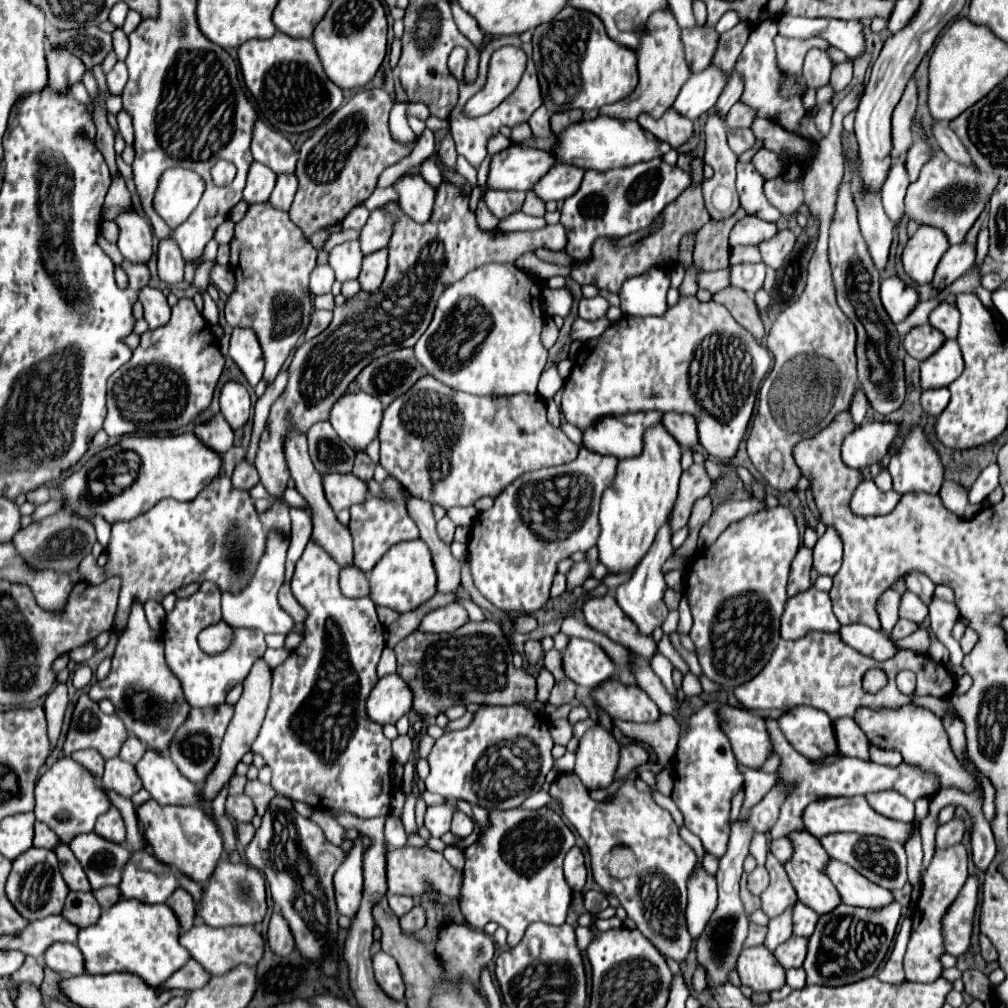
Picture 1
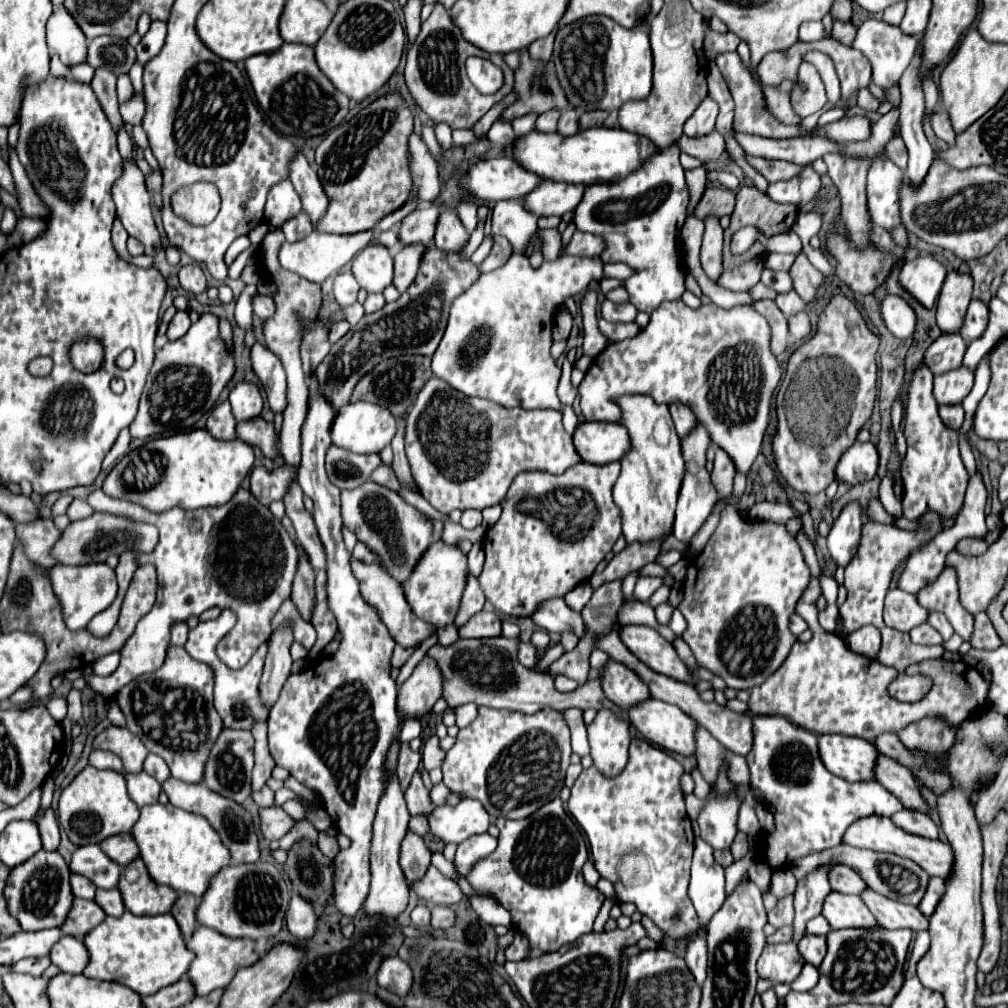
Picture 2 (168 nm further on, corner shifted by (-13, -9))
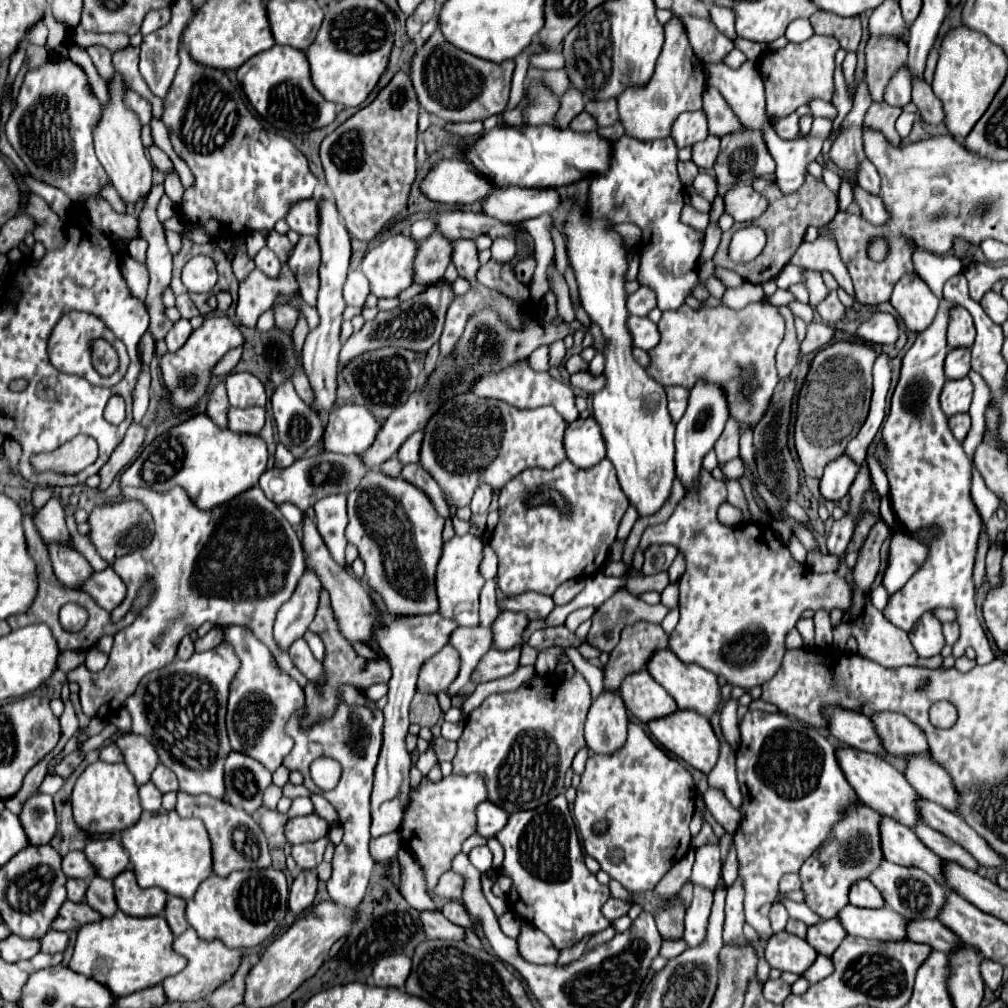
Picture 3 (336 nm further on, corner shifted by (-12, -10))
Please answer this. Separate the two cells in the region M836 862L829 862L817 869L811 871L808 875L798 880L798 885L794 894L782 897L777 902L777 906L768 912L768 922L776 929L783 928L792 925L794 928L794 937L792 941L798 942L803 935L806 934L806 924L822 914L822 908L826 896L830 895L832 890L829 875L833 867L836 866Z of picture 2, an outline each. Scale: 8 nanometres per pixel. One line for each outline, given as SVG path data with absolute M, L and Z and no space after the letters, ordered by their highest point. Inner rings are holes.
M829 862L811 871L808 875L798 880L798 885L793 894L794 903L794 937L792 941L798 942L806 934L806 924L822 914L826 896L832 890L829 875L836 862Z
M793 894L782 897L777 902L777 906L768 912L768 922L776 929L792 925L795 910L793 903Z

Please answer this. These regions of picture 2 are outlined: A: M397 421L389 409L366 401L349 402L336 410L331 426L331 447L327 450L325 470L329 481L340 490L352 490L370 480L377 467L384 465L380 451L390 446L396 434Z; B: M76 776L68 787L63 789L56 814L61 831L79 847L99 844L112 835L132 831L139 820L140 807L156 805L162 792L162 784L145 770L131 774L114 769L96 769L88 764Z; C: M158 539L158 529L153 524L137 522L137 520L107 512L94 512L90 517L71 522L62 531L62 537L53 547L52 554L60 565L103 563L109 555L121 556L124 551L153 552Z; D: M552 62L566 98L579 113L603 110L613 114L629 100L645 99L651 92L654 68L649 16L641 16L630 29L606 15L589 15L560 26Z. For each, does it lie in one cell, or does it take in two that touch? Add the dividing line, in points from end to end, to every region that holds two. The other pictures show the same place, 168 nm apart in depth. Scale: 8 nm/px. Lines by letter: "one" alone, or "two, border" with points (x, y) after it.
A: two, border (332, 444), (353, 452), (379, 453)
B: two, border (125, 773), (124, 779), (127, 794), (139, 807)
C: one
D: one

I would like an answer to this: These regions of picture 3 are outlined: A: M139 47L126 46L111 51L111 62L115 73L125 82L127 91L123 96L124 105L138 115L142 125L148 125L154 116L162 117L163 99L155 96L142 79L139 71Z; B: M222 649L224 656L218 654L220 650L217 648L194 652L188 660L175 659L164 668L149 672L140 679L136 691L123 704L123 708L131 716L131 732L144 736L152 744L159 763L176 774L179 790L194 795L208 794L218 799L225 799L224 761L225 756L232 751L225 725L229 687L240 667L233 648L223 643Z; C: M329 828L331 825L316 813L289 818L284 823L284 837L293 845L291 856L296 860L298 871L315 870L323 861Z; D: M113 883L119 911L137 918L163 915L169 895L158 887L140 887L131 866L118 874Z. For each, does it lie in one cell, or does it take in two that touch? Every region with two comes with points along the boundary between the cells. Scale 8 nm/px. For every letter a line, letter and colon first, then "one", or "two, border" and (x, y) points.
A: two, border (127, 89), (132, 89), (139, 93), (149, 103), (153, 115)
B: one
C: two, border (327, 836), (310, 841), (293, 845)
D: one

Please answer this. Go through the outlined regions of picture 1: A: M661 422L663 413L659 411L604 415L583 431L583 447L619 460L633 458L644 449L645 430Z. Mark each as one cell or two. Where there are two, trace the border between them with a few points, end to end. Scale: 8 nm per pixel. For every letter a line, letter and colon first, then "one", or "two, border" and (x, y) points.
A: one

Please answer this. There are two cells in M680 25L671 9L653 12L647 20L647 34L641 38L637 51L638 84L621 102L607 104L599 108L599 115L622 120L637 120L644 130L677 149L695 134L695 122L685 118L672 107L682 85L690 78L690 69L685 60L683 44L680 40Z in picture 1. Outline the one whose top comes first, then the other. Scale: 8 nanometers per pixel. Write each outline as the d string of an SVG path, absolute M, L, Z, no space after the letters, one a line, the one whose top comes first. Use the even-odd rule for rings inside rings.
M670 8L651 14L647 20L647 34L641 38L637 51L639 79L636 88L623 101L599 108L599 115L622 120L637 120L640 114L646 113L654 118L660 118L664 111L672 107L682 85L688 81L691 75L685 60L680 32L680 25L677 24Z
M673 107L664 111L660 118L643 113L639 115L637 121L644 130L648 130L648 133L654 134L661 141L667 142L672 149L677 149L695 134L695 130L692 131L695 122L685 118Z

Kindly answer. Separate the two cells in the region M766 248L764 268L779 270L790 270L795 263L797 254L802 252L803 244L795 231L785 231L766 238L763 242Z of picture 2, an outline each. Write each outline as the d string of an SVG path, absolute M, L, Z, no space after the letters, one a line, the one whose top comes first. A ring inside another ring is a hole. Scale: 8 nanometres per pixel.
M785 231L774 235L774 237L766 238L763 242L766 252L770 253L795 253L802 252L803 244L799 235L795 231Z
M770 253L766 254L764 262L764 268L779 270L790 270L797 258L797 254L789 253Z

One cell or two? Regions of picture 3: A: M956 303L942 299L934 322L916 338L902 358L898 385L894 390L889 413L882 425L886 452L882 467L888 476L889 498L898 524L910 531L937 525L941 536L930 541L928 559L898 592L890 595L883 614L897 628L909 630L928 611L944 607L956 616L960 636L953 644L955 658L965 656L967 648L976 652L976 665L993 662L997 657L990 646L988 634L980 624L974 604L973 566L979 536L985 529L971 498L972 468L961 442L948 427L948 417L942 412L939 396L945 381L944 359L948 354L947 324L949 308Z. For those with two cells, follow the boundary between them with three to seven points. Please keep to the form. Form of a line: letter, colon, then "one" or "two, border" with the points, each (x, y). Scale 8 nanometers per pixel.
A: one

